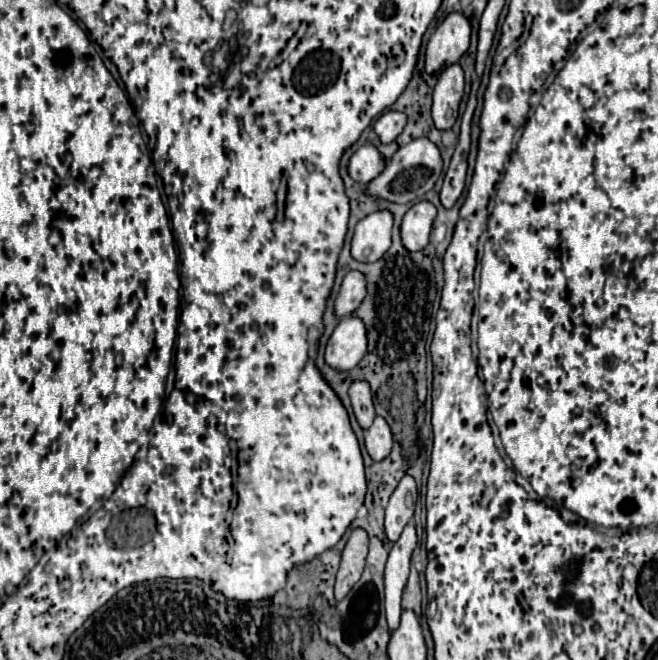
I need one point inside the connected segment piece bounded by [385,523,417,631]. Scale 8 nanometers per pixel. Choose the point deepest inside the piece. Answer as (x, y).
(397, 570)

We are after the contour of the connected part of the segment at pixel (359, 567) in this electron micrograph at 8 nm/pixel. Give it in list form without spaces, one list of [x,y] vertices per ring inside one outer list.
[[[353,529],[341,553],[341,567],[337,571],[337,583],[335,583],[337,601],[341,601],[359,581],[365,567],[365,557],[367,557],[367,531]]]

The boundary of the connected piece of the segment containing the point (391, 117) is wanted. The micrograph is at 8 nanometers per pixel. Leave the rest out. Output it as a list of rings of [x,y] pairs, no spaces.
[[[387,111],[387,113],[383,113],[377,119],[377,123],[373,125],[373,129],[379,135],[381,143],[391,143],[391,141],[395,141],[403,133],[405,125],[407,125],[407,115],[405,113]]]

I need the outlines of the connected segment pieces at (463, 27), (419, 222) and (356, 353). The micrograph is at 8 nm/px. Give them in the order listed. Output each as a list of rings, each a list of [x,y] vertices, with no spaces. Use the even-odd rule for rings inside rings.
[[[449,13],[445,21],[431,35],[425,49],[427,73],[439,73],[445,67],[457,63],[471,41],[471,23],[463,13]]]
[[[419,201],[405,213],[401,223],[401,239],[409,251],[421,251],[429,245],[435,217],[437,209],[429,201]]]
[[[353,315],[343,317],[327,343],[325,361],[333,369],[349,371],[363,359],[365,353],[367,353],[367,329],[363,327],[363,321]]]

